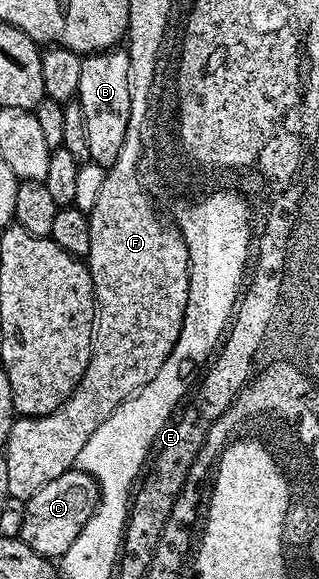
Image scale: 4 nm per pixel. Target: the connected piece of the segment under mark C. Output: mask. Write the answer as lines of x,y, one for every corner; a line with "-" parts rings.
80,468
66,470
57,480
49,480
45,488
37,488
32,498
26,499
24,523
18,538
33,552
52,560
59,560
62,554
71,550
71,545
88,529
91,515
96,513
99,500
99,483
90,473

